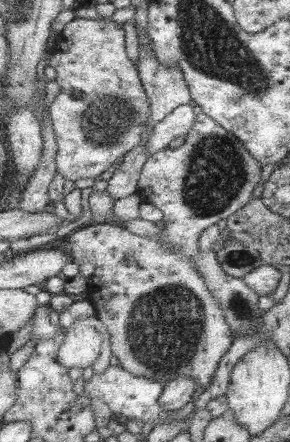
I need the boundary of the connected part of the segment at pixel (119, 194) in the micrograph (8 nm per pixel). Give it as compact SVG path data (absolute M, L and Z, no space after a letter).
M151 131L144 132L142 145L123 157L122 165L115 169L112 177L108 180L106 191L115 200L137 194L141 170L143 170L147 159L149 159L146 153L146 146L148 143L148 135L150 135Z

